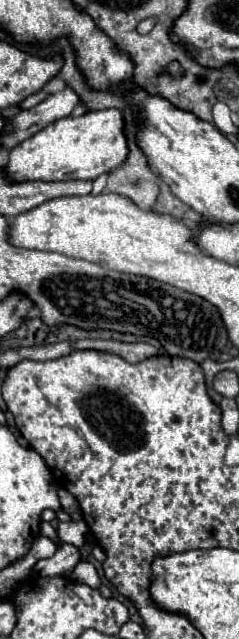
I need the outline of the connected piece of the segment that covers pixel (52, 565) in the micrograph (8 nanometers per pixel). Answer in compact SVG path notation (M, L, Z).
M61 543L59 549L57 549L57 553L53 557L43 559L43 561L39 561L35 565L35 571L39 575L49 575L49 577L55 577L55 575L59 575L59 577L71 577L73 569L75 569L75 565L79 561L81 561L79 549L75 545L67 545L67 543L63 545Z

